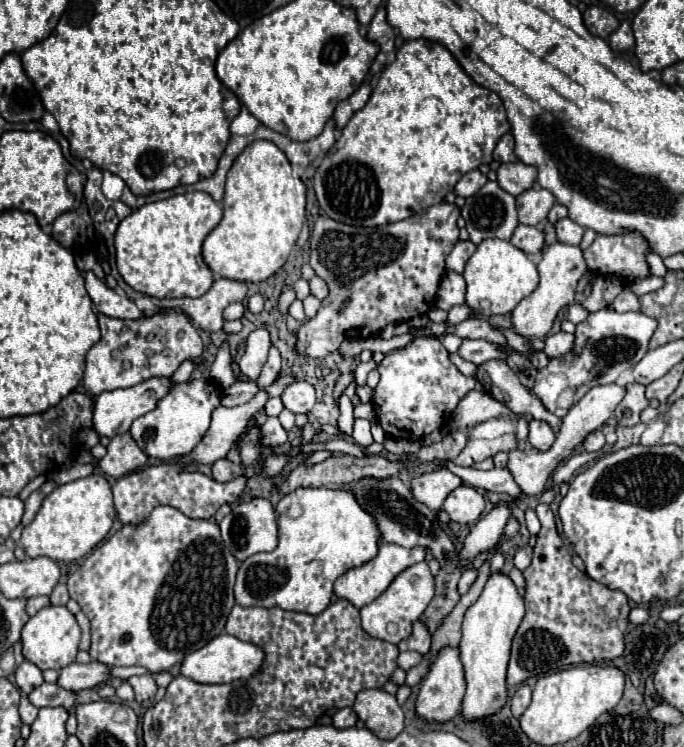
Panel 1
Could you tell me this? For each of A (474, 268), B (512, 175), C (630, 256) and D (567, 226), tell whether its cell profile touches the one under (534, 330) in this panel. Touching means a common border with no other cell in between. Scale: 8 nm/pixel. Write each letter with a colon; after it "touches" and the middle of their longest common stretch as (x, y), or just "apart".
A: touches (533, 290)
B: apart
C: touches (584, 260)
D: touches (567, 243)

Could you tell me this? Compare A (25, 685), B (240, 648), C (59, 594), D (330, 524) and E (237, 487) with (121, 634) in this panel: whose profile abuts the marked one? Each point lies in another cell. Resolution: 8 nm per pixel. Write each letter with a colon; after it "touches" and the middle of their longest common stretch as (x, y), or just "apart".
A: apart
B: touches (200, 647)
C: touches (67, 589)
D: touches (234, 584)
E: touches (173, 507)

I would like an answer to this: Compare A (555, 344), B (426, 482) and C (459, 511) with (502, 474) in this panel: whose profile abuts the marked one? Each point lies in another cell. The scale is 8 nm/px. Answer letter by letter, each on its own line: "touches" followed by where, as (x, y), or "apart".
A: apart
B: touches (450, 471)
C: touches (469, 485)

